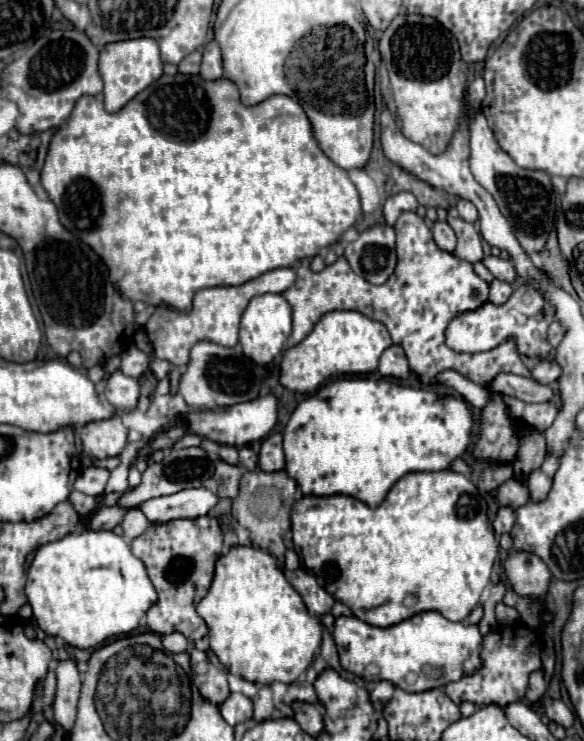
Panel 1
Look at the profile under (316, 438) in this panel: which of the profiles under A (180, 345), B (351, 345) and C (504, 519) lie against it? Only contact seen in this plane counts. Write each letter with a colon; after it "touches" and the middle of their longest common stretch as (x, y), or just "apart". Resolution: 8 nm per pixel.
A: apart
B: touches (317, 389)
C: apart

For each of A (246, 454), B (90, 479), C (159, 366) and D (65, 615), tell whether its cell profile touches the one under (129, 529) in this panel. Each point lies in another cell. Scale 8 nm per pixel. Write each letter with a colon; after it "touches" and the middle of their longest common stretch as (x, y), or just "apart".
A: apart
B: apart
C: apart
D: touches (124, 537)

